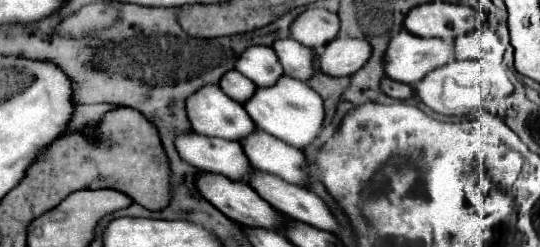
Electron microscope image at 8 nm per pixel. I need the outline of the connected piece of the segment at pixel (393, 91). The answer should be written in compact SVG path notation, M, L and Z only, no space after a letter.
M390 78L382 80L382 92L386 92L390 98L398 98L398 100L406 100L406 98L414 96L414 88L412 86L396 82L396 80L390 80Z

